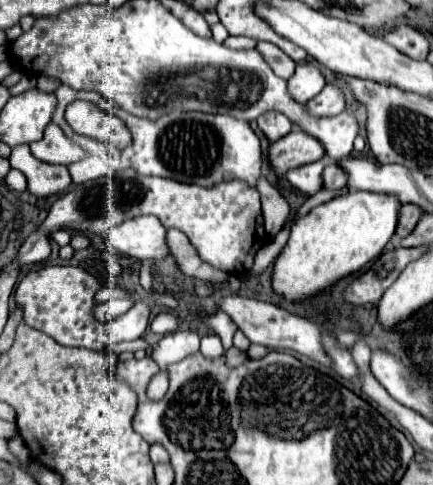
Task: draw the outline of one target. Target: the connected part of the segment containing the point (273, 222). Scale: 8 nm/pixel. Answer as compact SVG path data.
M264 176L259 178L257 189L261 194L265 230L274 237L282 229L290 207L279 191L272 187Z

